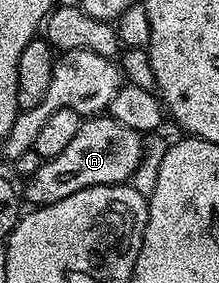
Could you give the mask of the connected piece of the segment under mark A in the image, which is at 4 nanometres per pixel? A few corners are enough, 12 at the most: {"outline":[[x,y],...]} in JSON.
{"outline":[[84,119],[23,186],[34,207],[119,186],[145,157],[142,135]]}

